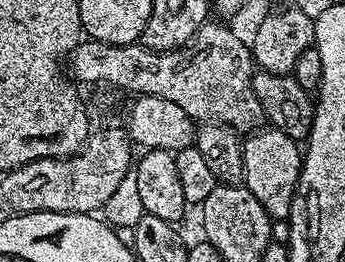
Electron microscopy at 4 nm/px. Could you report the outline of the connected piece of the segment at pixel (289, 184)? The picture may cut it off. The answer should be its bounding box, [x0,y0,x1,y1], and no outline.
[243,126,303,220]

